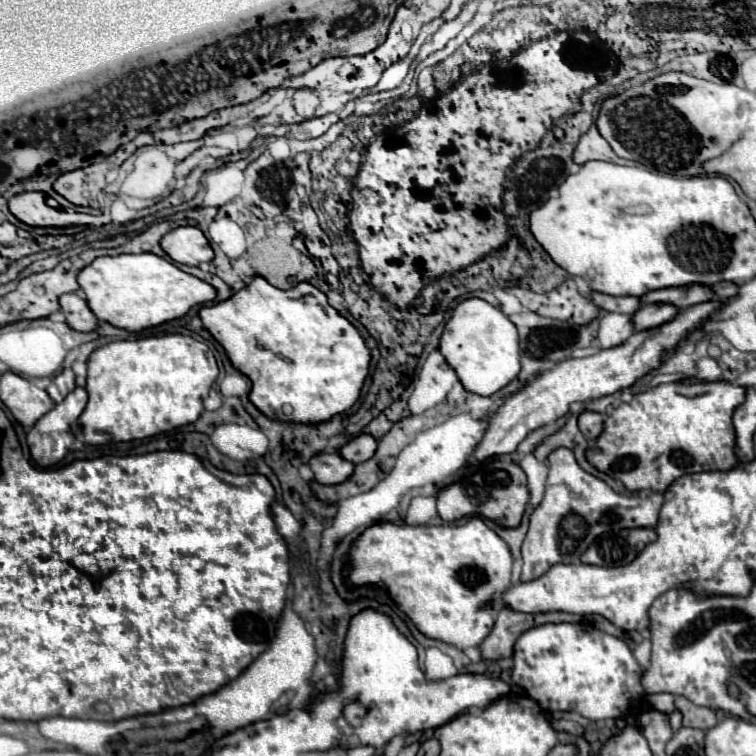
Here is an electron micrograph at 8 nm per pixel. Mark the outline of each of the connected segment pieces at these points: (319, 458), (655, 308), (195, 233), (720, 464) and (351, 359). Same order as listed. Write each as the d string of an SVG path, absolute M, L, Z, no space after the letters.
M320 452L308 462L308 466L314 472L314 480L320 484L342 484L354 472L354 464L344 460L338 452Z
M644 304L636 314L634 314L634 326L636 330L648 330L654 326L662 326L666 322L670 322L670 318L674 318L674 314L678 314L676 306L670 304Z
M182 226L176 230L170 230L162 238L164 252L178 264L186 266L200 266L214 258L214 250L200 228L194 226Z
M678 380L634 394L632 402L620 404L614 414L606 418L604 432L596 440L602 452L588 450L588 460L632 492L654 490L660 494L682 474L732 470L738 464L734 454L732 412L744 398L746 388L726 380L694 384Z
M256 276L250 280L248 288L234 292L226 302L202 306L200 320L222 344L232 366L252 380L250 402L270 420L320 424L340 412L346 412L360 398L372 352L356 326L328 304L324 292L308 282L300 282L290 290L280 290Z

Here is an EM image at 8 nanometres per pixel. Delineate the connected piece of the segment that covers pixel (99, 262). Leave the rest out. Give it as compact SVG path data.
M150 252L96 258L78 274L78 284L98 320L130 332L140 332L144 328L182 318L192 306L216 298L216 288L212 284L182 272L170 260Z

